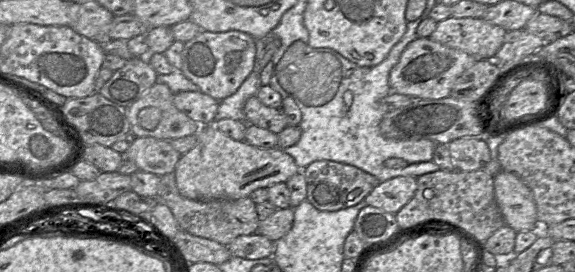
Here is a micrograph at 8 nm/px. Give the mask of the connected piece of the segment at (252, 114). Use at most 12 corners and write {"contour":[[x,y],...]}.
{"contour":[[256,96],[244,105],[245,122],[279,134],[287,120]]}

